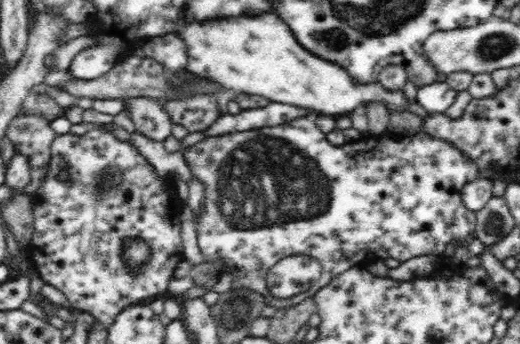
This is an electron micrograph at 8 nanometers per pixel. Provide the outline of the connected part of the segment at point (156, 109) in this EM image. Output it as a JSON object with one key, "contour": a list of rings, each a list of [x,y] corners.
{"contour":[[[136,96],[124,98],[124,104],[136,131],[159,143],[164,143],[172,135],[171,118],[156,99]]]}

